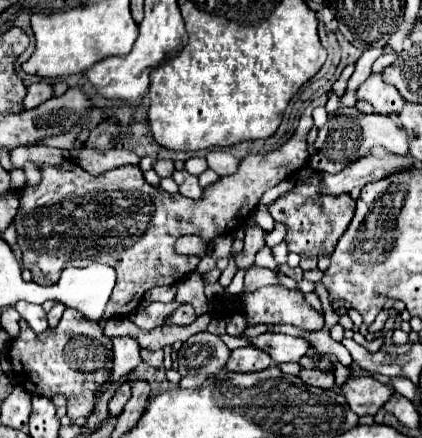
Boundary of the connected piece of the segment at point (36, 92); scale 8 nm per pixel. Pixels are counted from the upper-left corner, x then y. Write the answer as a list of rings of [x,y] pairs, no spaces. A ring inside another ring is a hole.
[[[36,82],[28,86],[28,94],[24,98],[24,108],[36,108],[38,104],[46,102],[54,96],[54,88],[48,82]]]

